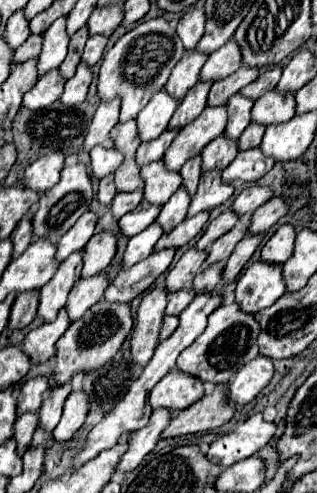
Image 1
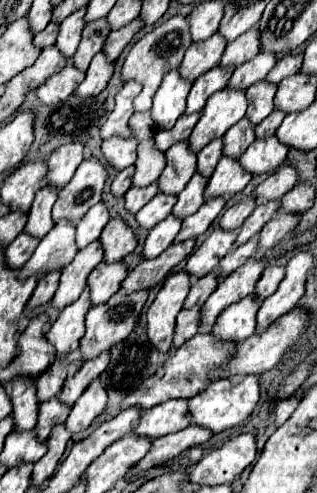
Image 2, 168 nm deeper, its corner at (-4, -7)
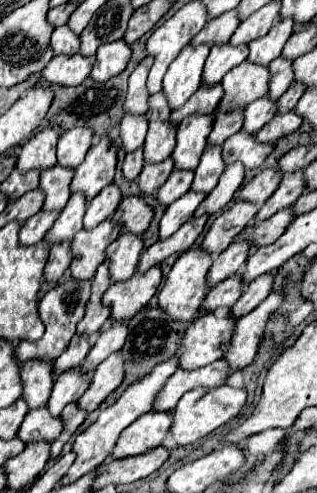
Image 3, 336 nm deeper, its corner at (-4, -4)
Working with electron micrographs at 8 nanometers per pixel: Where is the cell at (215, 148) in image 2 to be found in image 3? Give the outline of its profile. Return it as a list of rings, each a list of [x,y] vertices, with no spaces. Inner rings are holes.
[[[216,109],[214,113],[216,113],[216,119],[214,119],[214,129],[208,137],[208,145],[222,145],[230,135],[242,129],[244,109],[238,109],[232,113],[220,113],[220,109]]]

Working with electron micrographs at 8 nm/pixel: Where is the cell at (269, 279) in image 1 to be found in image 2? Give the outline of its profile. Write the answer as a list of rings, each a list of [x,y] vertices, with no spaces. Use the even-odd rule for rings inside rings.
[[[252,294],[242,298],[234,306],[226,308],[212,326],[214,336],[220,340],[234,340],[234,342],[242,342],[248,336],[252,336],[256,328],[256,312],[260,310],[260,304],[262,302],[256,300],[256,296]]]

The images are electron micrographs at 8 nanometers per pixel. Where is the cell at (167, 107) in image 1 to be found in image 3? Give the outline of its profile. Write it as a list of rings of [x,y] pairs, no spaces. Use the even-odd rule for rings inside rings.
[[[188,45],[180,51],[180,55],[168,67],[162,87],[172,109],[182,107],[188,101],[188,97],[196,93],[196,89],[200,87],[202,69],[204,69],[208,51],[210,51],[208,45],[198,45],[198,47]]]

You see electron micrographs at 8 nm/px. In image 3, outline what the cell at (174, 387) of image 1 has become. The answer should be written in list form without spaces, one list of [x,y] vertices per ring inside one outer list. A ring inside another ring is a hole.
[[[146,413],[144,417],[138,417],[128,429],[124,429],[124,433],[120,433],[120,441],[116,443],[116,449],[112,449],[108,459],[142,455],[162,445],[162,439],[170,431],[170,423],[170,413]]]

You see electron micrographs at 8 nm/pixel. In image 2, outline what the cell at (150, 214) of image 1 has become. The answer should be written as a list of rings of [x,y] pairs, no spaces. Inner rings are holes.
[[[158,192],[138,214],[136,214],[136,222],[140,228],[154,228],[158,222],[162,222],[170,212],[172,206],[176,204],[176,196],[166,196],[162,192]]]

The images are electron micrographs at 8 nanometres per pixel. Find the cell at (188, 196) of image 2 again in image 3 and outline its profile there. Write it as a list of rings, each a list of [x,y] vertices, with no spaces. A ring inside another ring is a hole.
[[[222,145],[206,147],[206,151],[204,151],[204,155],[202,155],[202,161],[200,161],[200,165],[196,167],[196,177],[194,177],[194,183],[192,183],[192,189],[194,189],[194,191],[210,193],[210,191],[216,187],[220,175],[222,175],[224,169],[226,169],[220,149],[222,149]]]

